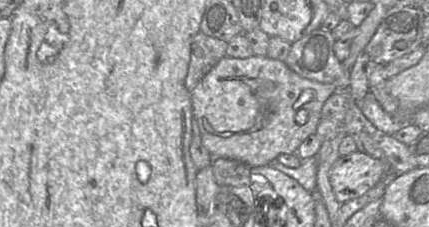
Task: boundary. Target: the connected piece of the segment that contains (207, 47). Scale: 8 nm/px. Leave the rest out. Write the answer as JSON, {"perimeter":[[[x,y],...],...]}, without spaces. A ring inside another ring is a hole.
{"perimeter":[[[199,31],[191,44],[191,59],[185,79],[189,92],[198,85],[202,78],[225,56],[228,43]]]}

